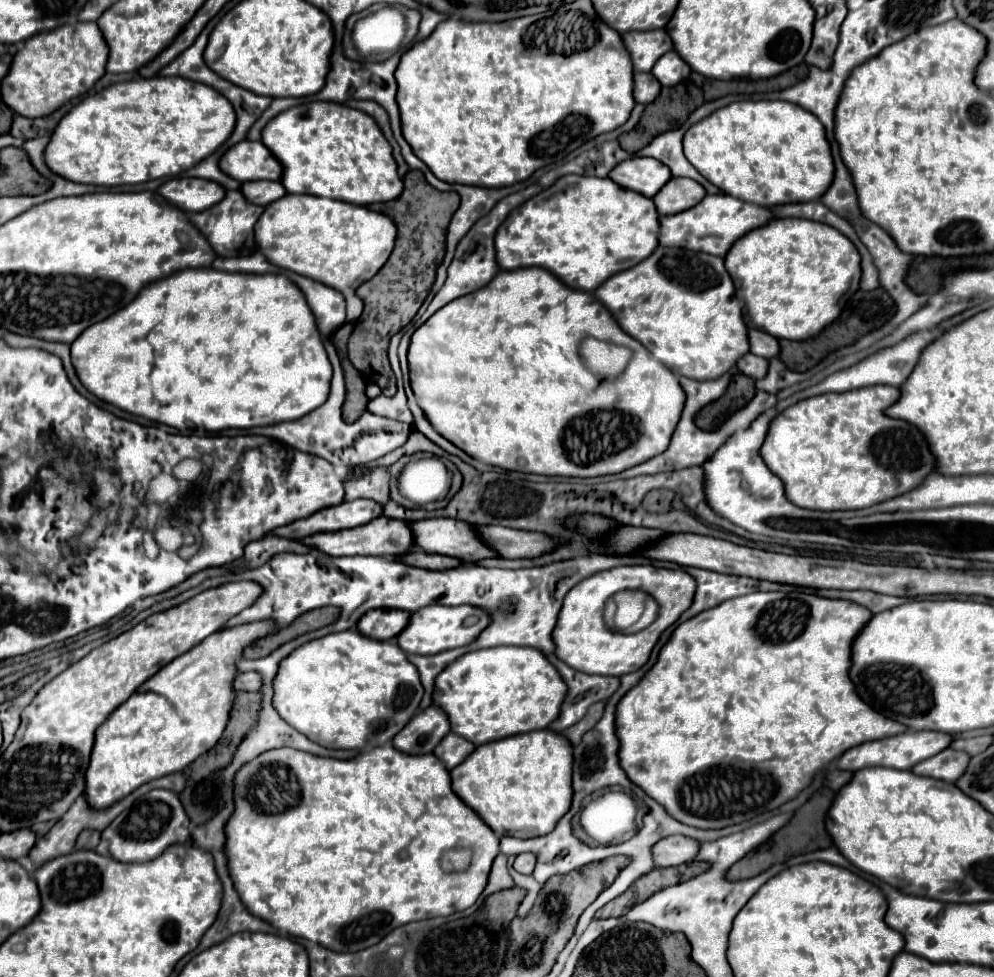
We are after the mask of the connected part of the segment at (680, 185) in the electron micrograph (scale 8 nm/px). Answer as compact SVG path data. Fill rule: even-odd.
M672 178L652 198L660 216L672 216L690 206L696 206L706 196L706 190L692 178Z

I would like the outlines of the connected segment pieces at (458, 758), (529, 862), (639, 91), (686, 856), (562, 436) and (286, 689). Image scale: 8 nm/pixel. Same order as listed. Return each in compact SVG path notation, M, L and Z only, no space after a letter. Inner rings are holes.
M448 734L446 738L442 738L442 742L434 748L434 754L446 764L448 770L452 770L454 766L458 766L468 754L474 752L474 744L468 742L466 738L458 736L458 734Z
M530 852L518 854L514 860L514 870L518 870L520 874L532 874L534 866L536 866L536 856Z
M650 72L634 74L634 100L640 104L650 104L660 94L660 82Z
M668 836L668 838L662 838L654 846L652 854L654 854L656 866L668 868L668 866L680 866L680 864L694 860L698 850L700 850L700 842L694 838Z
M520 268L520 270L502 270L498 276L484 286L484 290L478 290L474 294L466 294L462 298L456 298L454 302L446 304L442 310L438 310L432 318L428 318L412 336L410 350L408 350L408 364L410 364L410 386L418 398L420 408L426 412L430 424L434 430L438 430L446 440L450 440L454 446L464 450L468 456L498 466L504 470L516 470L526 474L544 474L544 476L578 476L578 478L594 478L594 476L606 476L606 474L618 474L626 468L638 466L658 454L662 454L670 438L674 434L674 426L678 424L678 418L682 414L682 406L686 400L686 394L678 382L678 378L662 364L658 362L638 340L628 336L618 322L612 318L612 314L594 298L592 292L580 292L568 288L564 282L560 282L552 272L544 268ZM586 336L594 336L598 340L624 344L634 350L634 358L630 360L626 372L614 380L614 382L600 382L580 360L578 356L578 344Z
M358 630L328 634L320 640L312 640L288 658L280 662L280 670L274 680L274 708L282 718L298 732L306 734L312 742L326 748L376 748L388 744L398 730L416 714L424 686L420 684L418 670L408 662L406 652L394 640L372 640Z

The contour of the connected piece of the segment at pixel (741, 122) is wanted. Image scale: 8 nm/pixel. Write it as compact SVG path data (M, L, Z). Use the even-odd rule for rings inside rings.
M742 100L716 110L686 132L684 154L722 192L766 208L818 200L834 178L832 150L822 122L782 100Z

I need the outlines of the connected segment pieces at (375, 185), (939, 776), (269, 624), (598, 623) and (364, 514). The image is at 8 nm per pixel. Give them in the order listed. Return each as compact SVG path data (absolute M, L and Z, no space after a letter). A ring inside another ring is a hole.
M308 102L278 114L262 132L262 142L284 166L282 186L288 194L312 194L366 206L402 194L398 164L380 126L366 112L336 102Z
M948 748L940 754L928 758L926 762L916 764L912 768L912 772L918 776L928 776L928 778L936 778L936 780L954 784L966 772L968 764L970 764L970 754Z
M258 620L258 622L248 622L220 630L218 634L206 638L206 642L194 646L194 650L188 650L186 654L178 656L174 662L170 662L170 666L164 666L160 674L146 680L138 688L138 694L134 694L134 698L128 698L120 708L114 710L114 714L96 732L96 742L90 756L90 766L86 772L86 790L84 790L84 796L90 802L90 806L96 810L108 808L114 802L126 798L138 786L162 778L170 772L184 770L200 754L214 748L214 744L222 736L222 730L226 728L230 710L234 706L236 694L232 684L234 678L240 674L238 662L242 660L244 648L260 638L274 634L276 630L278 626L274 620Z
M646 564L646 566L618 566L606 572L598 572L582 580L578 586L574 586L566 594L564 606L552 636L556 642L556 656L564 660L568 666L572 666L574 670L580 670L586 674L624 676L628 672L634 672L648 662L650 652L656 646L660 634L668 626L672 626L684 610L690 608L692 600L694 600L694 578L690 578L690 574L684 574L684 570L666 570L666 568L654 568ZM630 588L640 588L642 592L650 594L660 604L660 614L656 622L642 632L618 634L606 628L602 620L602 610L606 600L612 594L620 590L630 590Z
M352 500L352 502L342 502L338 506L324 508L308 518L290 522L286 526L280 526L274 530L274 534L284 538L294 538L294 540L304 540L318 532L338 532L338 530L364 526L370 520L378 518L380 514L382 514L382 506L378 506L378 502Z

